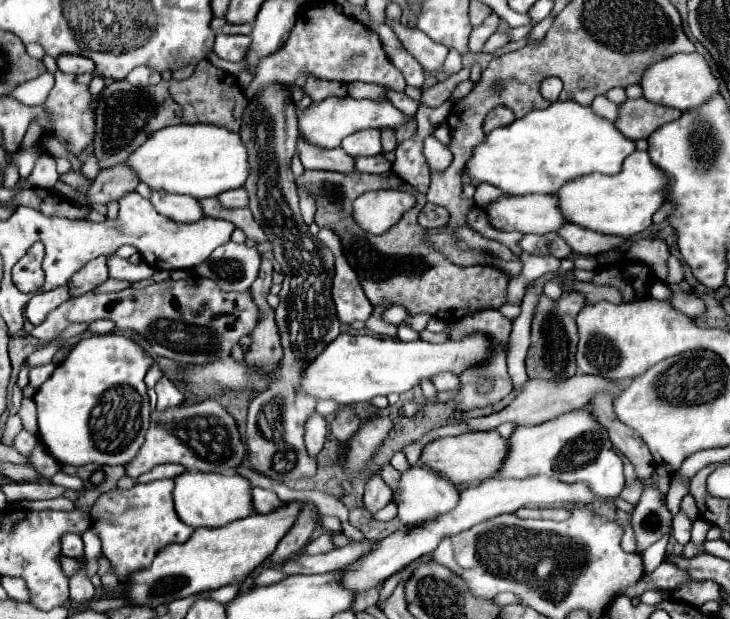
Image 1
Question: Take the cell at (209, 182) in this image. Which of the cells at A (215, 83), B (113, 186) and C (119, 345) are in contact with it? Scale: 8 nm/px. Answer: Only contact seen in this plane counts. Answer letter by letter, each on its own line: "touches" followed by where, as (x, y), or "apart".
A: touches (215, 125)
B: touches (131, 171)
C: apart

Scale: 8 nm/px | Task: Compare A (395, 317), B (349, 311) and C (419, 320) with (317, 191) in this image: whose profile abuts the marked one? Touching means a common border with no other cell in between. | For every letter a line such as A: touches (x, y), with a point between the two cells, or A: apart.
A: touches (403, 307)
B: touches (349, 263)
C: touches (423, 313)

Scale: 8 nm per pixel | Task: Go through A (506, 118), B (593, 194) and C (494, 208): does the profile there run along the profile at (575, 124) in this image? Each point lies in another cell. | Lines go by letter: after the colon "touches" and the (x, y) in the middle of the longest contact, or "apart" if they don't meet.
A: touches (501, 126)
B: touches (596, 172)
C: touches (528, 194)

